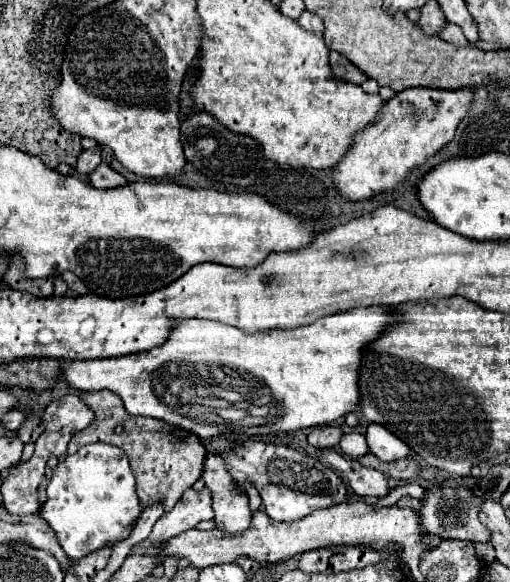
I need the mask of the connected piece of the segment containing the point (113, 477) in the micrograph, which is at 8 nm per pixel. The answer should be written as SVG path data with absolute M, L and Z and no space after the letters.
M90 444L80 448L76 454L66 456L52 470L46 494L48 500L40 514L54 528L60 546L72 560L80 560L108 542L128 538L140 518L134 474L126 454L112 444Z

